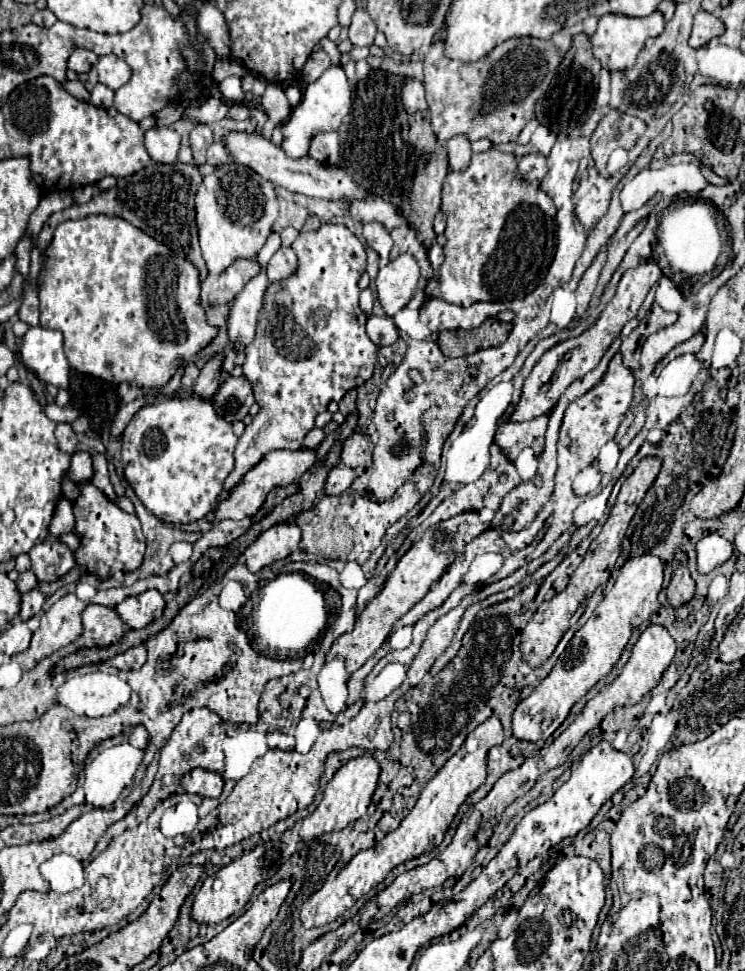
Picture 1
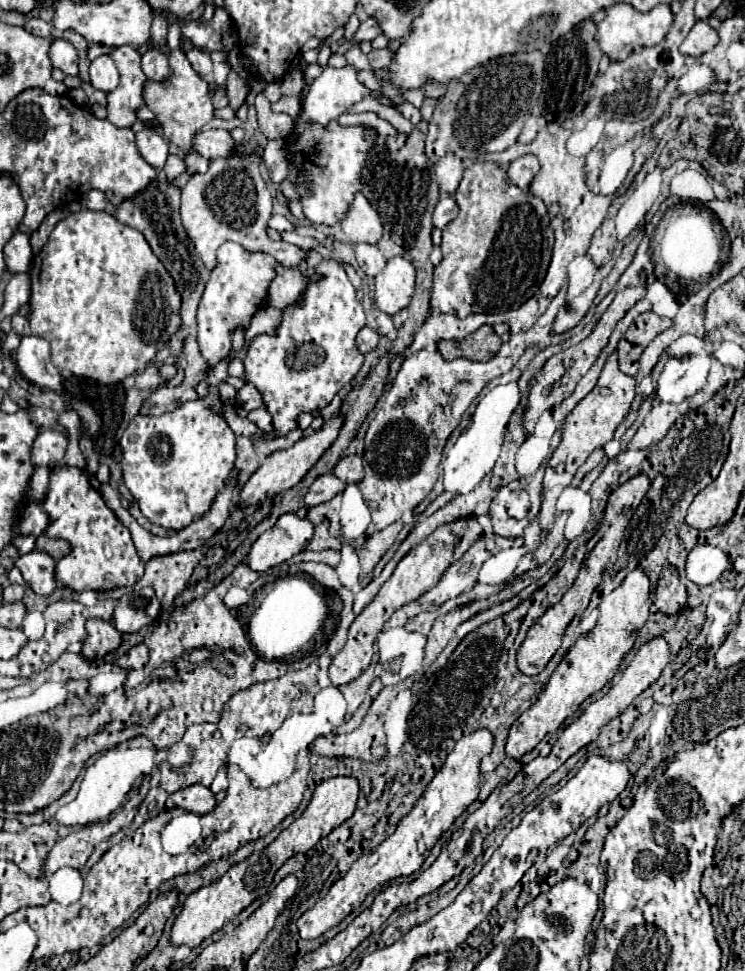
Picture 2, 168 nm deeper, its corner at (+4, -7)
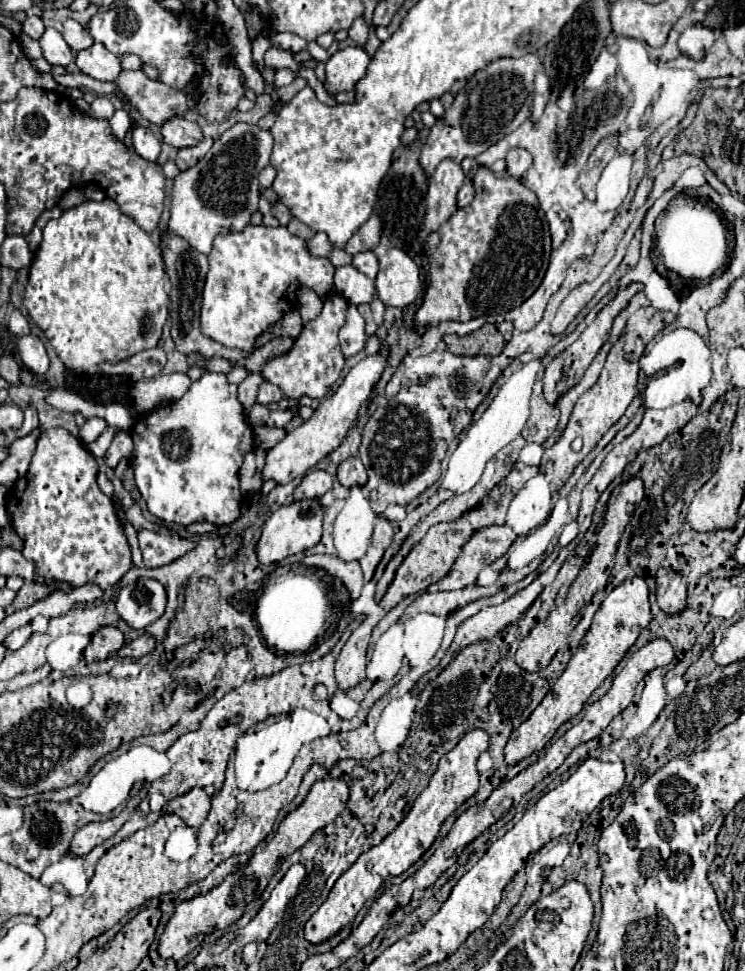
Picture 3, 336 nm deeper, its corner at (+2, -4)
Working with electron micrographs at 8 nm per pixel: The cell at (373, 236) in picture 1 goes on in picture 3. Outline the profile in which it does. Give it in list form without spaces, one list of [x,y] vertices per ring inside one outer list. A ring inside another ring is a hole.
[[[361,252],[361,254],[357,254],[351,264],[353,264],[359,272],[363,272],[367,278],[375,280],[377,270],[379,270],[379,264],[377,264],[377,258],[375,258],[373,252]]]

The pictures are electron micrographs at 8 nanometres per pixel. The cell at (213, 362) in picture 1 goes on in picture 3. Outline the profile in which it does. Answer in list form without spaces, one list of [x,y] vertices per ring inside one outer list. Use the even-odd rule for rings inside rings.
[[[247,226],[239,232],[219,234],[213,240],[213,250],[209,252],[209,272],[205,278],[203,288],[203,302],[201,302],[201,332],[215,342],[227,348],[239,348],[245,352],[253,352],[257,348],[257,338],[275,326],[285,312],[299,306],[297,290],[309,288],[319,298],[335,294],[333,282],[335,266],[329,258],[319,258],[309,254],[305,240],[291,234],[285,226],[267,228],[267,226]]]

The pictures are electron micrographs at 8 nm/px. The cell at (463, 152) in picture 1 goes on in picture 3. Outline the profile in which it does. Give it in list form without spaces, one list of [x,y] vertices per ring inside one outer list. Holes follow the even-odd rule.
[[[443,160],[429,176],[429,190],[425,196],[425,228],[435,232],[457,210],[457,192],[463,184],[465,172],[453,160]]]

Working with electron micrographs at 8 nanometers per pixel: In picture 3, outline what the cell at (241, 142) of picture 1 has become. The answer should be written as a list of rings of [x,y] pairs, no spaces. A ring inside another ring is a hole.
[[[171,118],[165,120],[159,128],[163,142],[175,148],[185,148],[185,146],[195,146],[203,140],[201,128],[195,122],[189,122],[185,118]]]

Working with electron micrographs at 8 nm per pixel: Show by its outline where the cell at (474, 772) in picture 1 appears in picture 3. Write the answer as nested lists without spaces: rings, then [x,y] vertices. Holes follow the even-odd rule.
[[[471,730],[459,740],[459,744],[451,752],[447,752],[439,760],[437,770],[429,780],[429,786],[413,802],[413,808],[403,818],[403,822],[387,838],[383,838],[381,844],[373,846],[371,850],[359,856],[359,860],[335,882],[335,886],[331,888],[327,900],[319,906],[319,910],[309,918],[309,922],[305,924],[305,938],[311,944],[321,944],[327,938],[335,936],[343,926],[351,924],[357,912],[363,908],[363,904],[375,898],[375,892],[381,888],[385,878],[403,874],[425,854],[425,850],[435,842],[445,818],[477,792],[479,774],[475,770],[475,764],[479,754],[485,752],[487,748],[489,748],[487,732]]]

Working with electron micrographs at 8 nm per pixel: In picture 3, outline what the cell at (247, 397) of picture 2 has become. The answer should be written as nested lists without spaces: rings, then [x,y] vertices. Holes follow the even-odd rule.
[[[263,382],[261,388],[259,388],[259,396],[257,396],[257,402],[259,404],[265,404],[265,406],[275,406],[279,402],[283,402],[283,392],[271,384],[271,382]]]

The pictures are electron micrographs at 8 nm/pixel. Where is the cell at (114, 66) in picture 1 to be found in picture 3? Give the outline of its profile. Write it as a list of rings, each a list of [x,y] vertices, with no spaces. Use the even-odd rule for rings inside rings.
[[[97,42],[91,48],[77,52],[75,64],[83,74],[87,74],[95,80],[113,82],[115,76],[119,76],[119,72],[121,72],[119,56],[111,54],[107,48],[103,48],[103,44],[97,44]]]

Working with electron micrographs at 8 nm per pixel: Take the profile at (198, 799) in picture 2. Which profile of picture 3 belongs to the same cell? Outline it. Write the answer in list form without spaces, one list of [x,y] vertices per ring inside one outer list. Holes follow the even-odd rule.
[[[193,788],[191,792],[169,802],[169,810],[191,828],[199,828],[203,824],[209,814],[209,806],[211,798],[205,794],[203,788]]]

